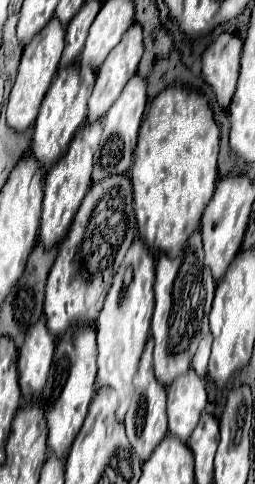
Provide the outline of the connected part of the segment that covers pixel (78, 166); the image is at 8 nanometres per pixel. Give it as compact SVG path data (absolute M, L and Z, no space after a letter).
M99 121L85 123L73 135L67 153L49 169L49 173L45 177L45 187L43 187L45 197L43 197L43 215L41 215L39 239L47 249L57 245L65 237L87 189L91 187L91 165L93 165L93 155L99 149L99 143L101 143L101 123Z

